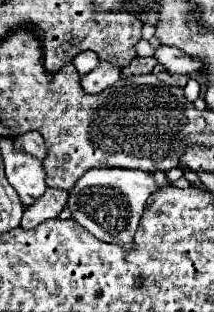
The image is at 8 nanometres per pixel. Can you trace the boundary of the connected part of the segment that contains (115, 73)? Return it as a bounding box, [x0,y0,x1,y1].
[81,61,121,93]

